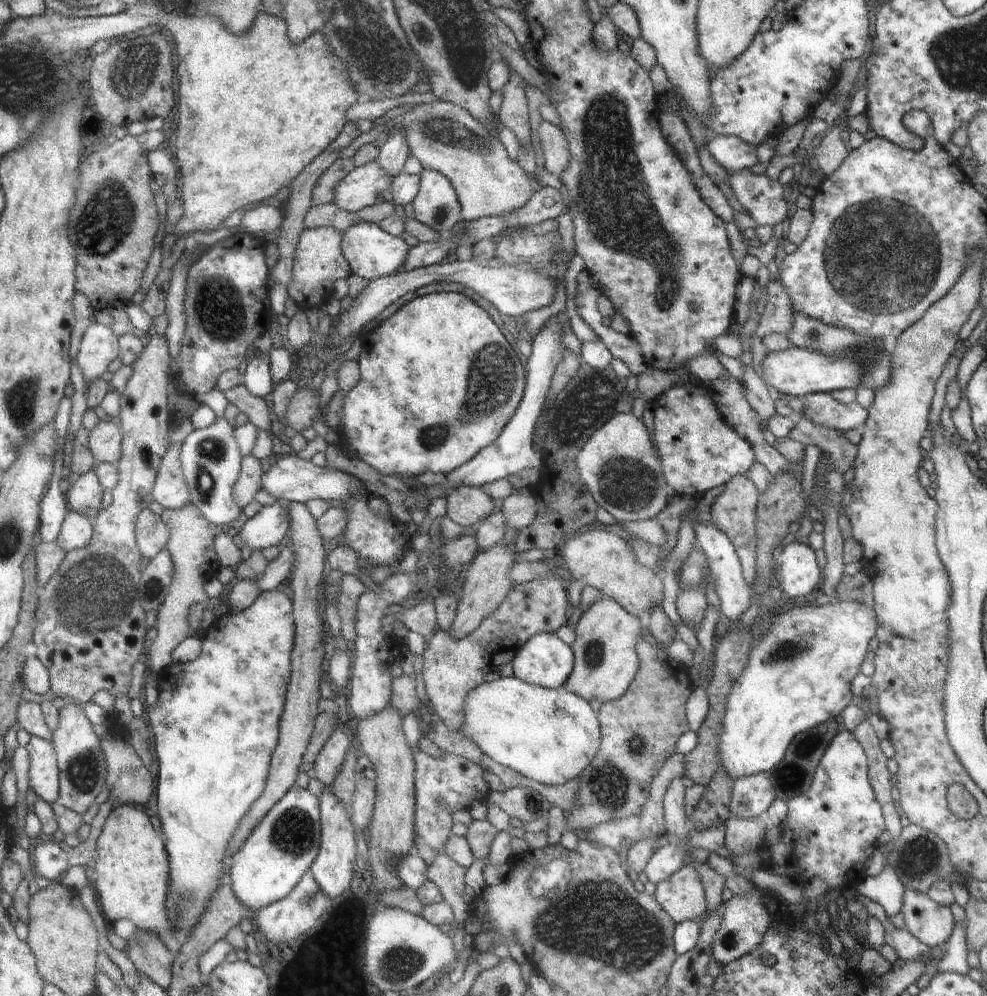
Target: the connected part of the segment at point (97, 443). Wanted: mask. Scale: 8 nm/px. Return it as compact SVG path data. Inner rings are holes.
M101 421L91 430L91 449L98 463L119 464L123 457L123 430L120 424Z

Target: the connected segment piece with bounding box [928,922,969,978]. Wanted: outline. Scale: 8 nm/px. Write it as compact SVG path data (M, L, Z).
M966 922L953 928L952 934L947 940L951 948L939 960L939 966L934 973L928 973L932 978L936 973L950 971L966 975L969 971L967 963L967 942L965 939Z

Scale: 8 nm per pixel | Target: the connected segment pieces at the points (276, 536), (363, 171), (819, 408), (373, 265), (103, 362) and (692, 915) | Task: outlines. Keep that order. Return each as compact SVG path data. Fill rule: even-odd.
M276 502L262 509L248 519L239 531L240 540L250 550L262 551L265 548L276 547L290 533L290 517L288 506Z
M377 159L356 167L335 188L334 204L355 213L375 204L378 196L390 187L393 176L379 165Z
M814 393L802 400L804 408L802 412L797 413L797 416L804 416L813 424L841 433L864 424L869 415L858 401L848 404L839 403L830 393Z
M356 221L350 228L347 228L343 233L343 253L347 261L351 263L352 270L359 277L365 278L367 281L388 277L391 274L400 272L406 260L410 249L405 241L390 234L382 228L378 227L377 223L368 221Z
M97 320L89 325L77 356L87 385L107 374L112 362L121 356L120 350L120 337L111 326Z
M684 864L666 880L656 883L654 898L676 924L701 920L707 910L706 887L695 866Z

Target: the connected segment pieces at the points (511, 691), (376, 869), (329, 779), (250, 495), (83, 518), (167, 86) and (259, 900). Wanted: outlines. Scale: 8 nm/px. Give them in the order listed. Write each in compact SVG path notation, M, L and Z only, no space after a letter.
M514 676L500 677L486 681L472 690L466 698L464 712L466 720L462 728L466 738L476 743L492 760L545 785L563 785L578 778L594 760L601 747L599 717L590 707L590 703L562 687L549 689L524 682Z
M388 704L372 716L359 720L358 740L362 752L370 759L377 776L373 819L367 838L374 888L378 894L386 887L404 887L395 871L391 870L392 857L406 857L416 844L414 814L414 757L402 732L402 715Z
M338 727L315 761L316 778L324 782L326 787L334 784L335 778L342 770L347 758L346 748L348 748L348 738Z
M244 455L241 471L234 486L236 504L243 508L248 506L263 488L263 478L266 474L266 463L259 461L254 455Z
M71 511L63 525L57 543L67 552L88 546L95 537L94 520L86 515Z
M162 31L154 32L150 35L139 36L137 38L118 41L110 47L110 50L98 55L92 55L90 61L89 86L92 86L94 102L108 114L110 122L114 126L132 126L132 123L152 120L152 118L165 119L170 110L176 104L174 98L174 88L172 88L172 62L170 62L170 46L162 38Z
M299 786L292 787L284 796L262 817L245 842L229 858L229 874L227 881L231 885L236 898L246 910L259 911L273 902L280 901L298 884L302 875L315 862L318 846L320 846L320 813L318 812L317 796L312 796L308 789Z

